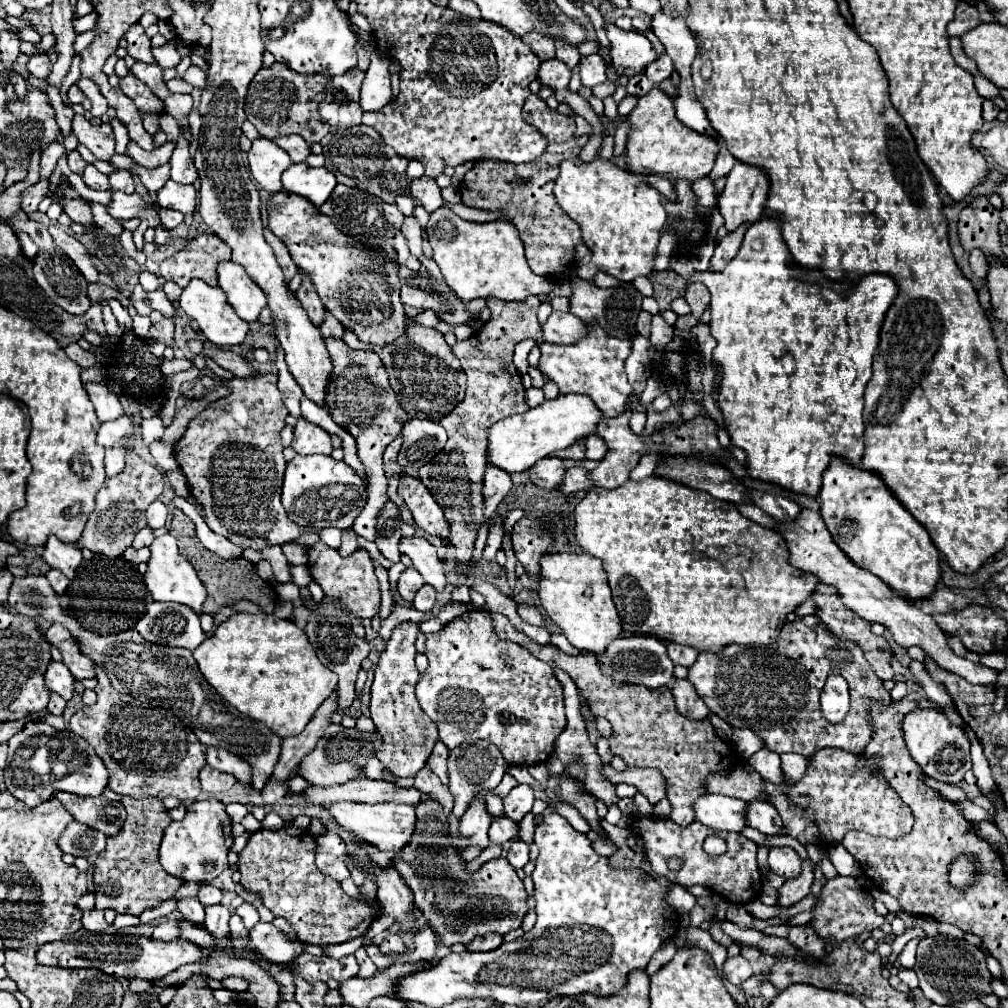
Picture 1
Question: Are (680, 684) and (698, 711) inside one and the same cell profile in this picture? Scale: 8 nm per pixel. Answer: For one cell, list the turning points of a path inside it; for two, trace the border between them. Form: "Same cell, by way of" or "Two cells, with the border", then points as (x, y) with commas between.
Same cell, by way of (691, 700)

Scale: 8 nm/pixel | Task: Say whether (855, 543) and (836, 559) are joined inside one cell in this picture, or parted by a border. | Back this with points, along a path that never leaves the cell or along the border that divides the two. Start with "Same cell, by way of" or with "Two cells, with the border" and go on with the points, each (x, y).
Two cells, with the border (819, 513), (837, 545), (854, 562), (857, 562), (857, 565), (868, 569), (873, 575), (877, 575), (889, 587)

